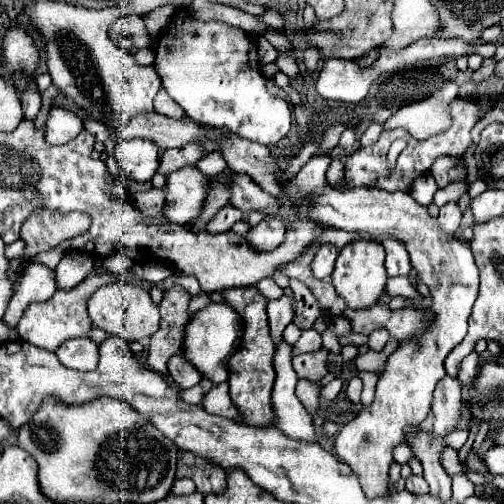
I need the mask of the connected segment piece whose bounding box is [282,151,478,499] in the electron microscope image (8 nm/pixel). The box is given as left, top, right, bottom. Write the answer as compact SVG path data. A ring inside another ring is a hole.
M318 151L298 173L296 177L292 177L290 181L282 183L286 199L294 205L302 205L302 201L308 201L306 213L310 215L310 219L324 223L328 227L338 227L338 229L346 229L346 231L368 231L372 235L372 239L380 239L380 235L394 235L400 241L404 241L406 251L410 253L410 265L416 271L416 275L420 277L422 283L428 285L430 293L432 293L432 311L436 313L436 321L432 325L432 329L428 329L422 337L418 339L404 339L400 341L400 347L396 349L396 353L392 353L386 361L386 371L384 375L380 375L378 385L376 385L376 395L374 401L368 407L362 407L358 411L358 415L348 421L336 435L334 441L334 451L338 455L338 459L342 459L346 465L350 465L350 469L358 475L362 489L366 491L368 499L376 499L376 497L386 497L388 489L390 489L390 479L388 479L388 471L390 465L394 461L394 449L402 443L406 443L406 427L418 427L430 413L432 409L432 395L436 385L446 377L444 371L444 359L446 355L464 339L466 329L468 329L468 317L472 311L472 305L476 301L478 295L478 267L474 263L472 251L466 243L462 243L462 237L458 235L446 235L438 229L436 219L432 219L426 211L426 207L422 207L420 203L416 203L408 193L404 191L382 191L376 187L354 187L354 189L344 189L338 191L334 187L328 185L326 181L326 170L330 165L331 157L328 153Z

